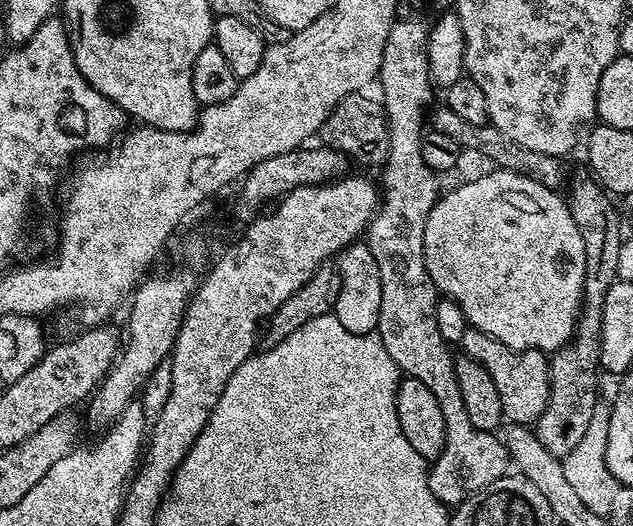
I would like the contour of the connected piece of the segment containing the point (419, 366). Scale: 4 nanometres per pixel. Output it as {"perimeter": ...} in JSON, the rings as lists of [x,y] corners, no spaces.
{"perimeter":[[[403,18],[393,22],[390,36],[386,36],[378,75],[379,97],[388,122],[388,161],[382,167],[384,190],[382,186],[378,209],[368,224],[366,245],[374,260],[378,260],[378,276],[382,276],[382,304],[376,325],[382,344],[386,344],[386,352],[390,352],[390,360],[394,360],[397,368],[407,377],[422,380],[422,384],[434,392],[438,408],[442,408],[446,444],[444,451],[431,463],[428,483],[439,502],[455,508],[466,495],[475,494],[494,480],[505,477],[510,470],[510,459],[504,443],[495,433],[476,430],[474,424],[470,424],[456,387],[454,354],[448,351],[451,349],[442,332],[438,332],[438,291],[426,272],[424,259],[424,229],[430,208],[434,208],[438,197],[438,174],[422,160],[420,147],[420,140],[426,133],[428,101],[434,91],[432,74],[428,70],[429,27],[416,18]]]}

